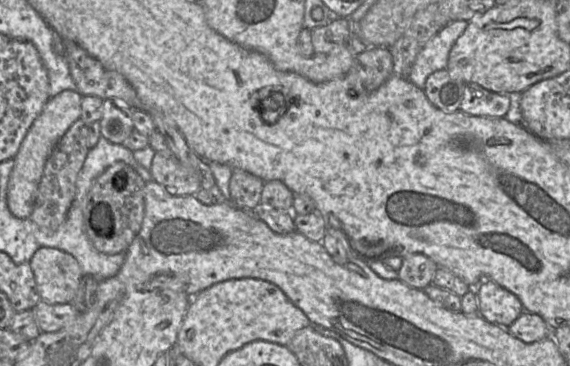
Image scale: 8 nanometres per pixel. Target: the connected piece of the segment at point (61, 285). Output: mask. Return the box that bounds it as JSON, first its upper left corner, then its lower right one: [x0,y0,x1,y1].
[30,247,83,304]

